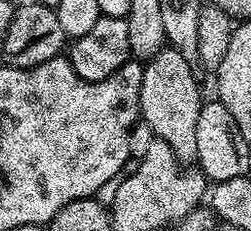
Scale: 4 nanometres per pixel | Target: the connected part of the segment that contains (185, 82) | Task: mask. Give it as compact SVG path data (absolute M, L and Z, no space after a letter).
M165 46L156 57L145 60L140 81L141 122L150 126L150 135L163 139L178 154L178 160L190 165L198 158L196 153L196 120L200 117L200 109L204 102L198 81L194 77L195 68L175 47Z

